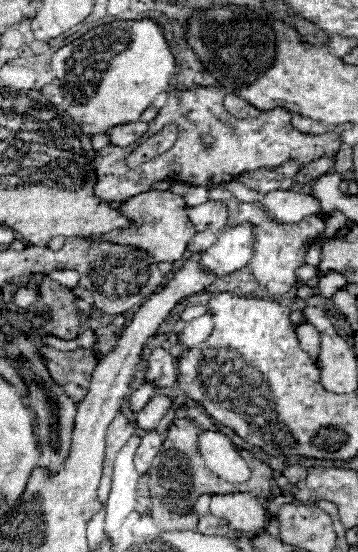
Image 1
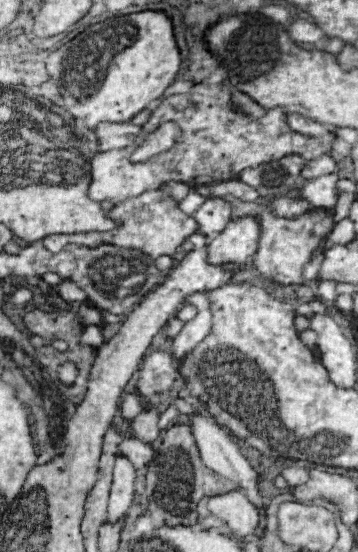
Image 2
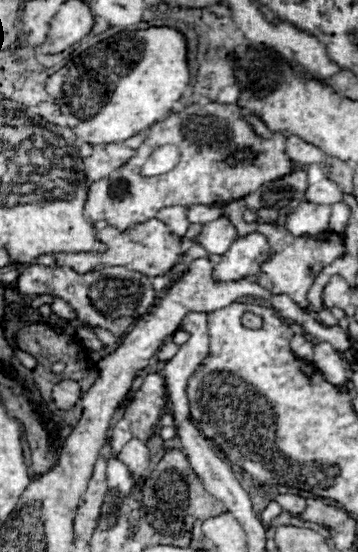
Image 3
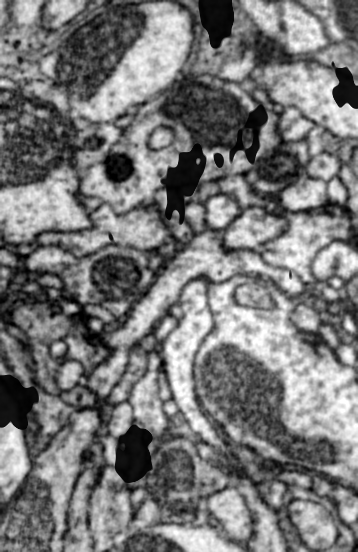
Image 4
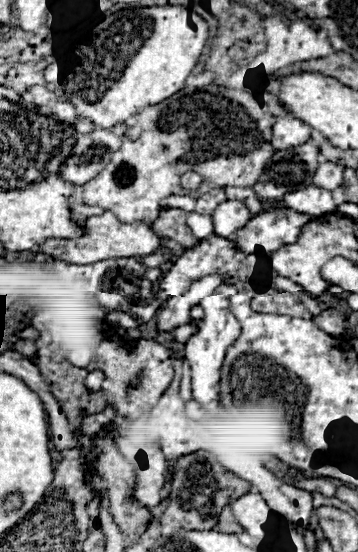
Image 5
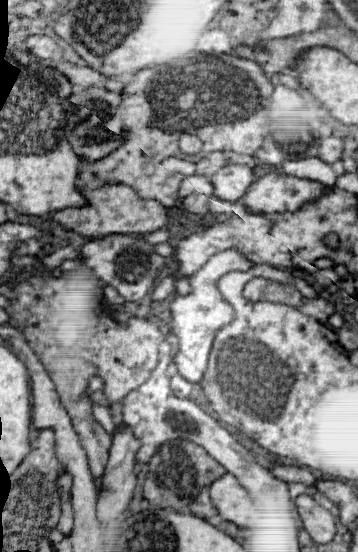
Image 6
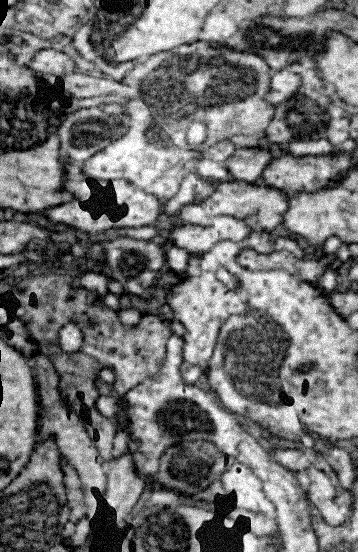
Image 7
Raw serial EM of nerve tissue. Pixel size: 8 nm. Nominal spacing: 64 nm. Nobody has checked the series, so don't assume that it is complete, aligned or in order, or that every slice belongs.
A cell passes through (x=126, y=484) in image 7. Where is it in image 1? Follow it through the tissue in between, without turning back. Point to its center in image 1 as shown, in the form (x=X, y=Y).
(x=148, y=419)

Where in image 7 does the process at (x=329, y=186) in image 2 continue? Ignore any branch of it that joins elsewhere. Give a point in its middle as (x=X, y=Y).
(x=310, y=148)

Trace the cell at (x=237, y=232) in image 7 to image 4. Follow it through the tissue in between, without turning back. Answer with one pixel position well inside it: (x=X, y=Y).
(x=179, y=350)

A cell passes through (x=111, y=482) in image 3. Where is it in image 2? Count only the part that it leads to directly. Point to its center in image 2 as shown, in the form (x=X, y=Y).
(x=138, y=454)

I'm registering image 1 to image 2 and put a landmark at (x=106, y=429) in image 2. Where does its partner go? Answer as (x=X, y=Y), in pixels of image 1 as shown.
(x=106, y=429)

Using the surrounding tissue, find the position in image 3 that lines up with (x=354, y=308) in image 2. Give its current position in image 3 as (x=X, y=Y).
(x=352, y=334)

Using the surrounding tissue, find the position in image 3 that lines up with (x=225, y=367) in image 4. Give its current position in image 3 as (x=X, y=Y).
(x=222, y=390)

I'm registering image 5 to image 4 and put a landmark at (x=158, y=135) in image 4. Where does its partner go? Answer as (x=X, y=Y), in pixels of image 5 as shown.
(x=164, y=143)

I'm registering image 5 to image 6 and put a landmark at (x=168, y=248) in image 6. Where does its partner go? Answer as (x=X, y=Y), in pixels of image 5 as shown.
(x=152, y=271)

